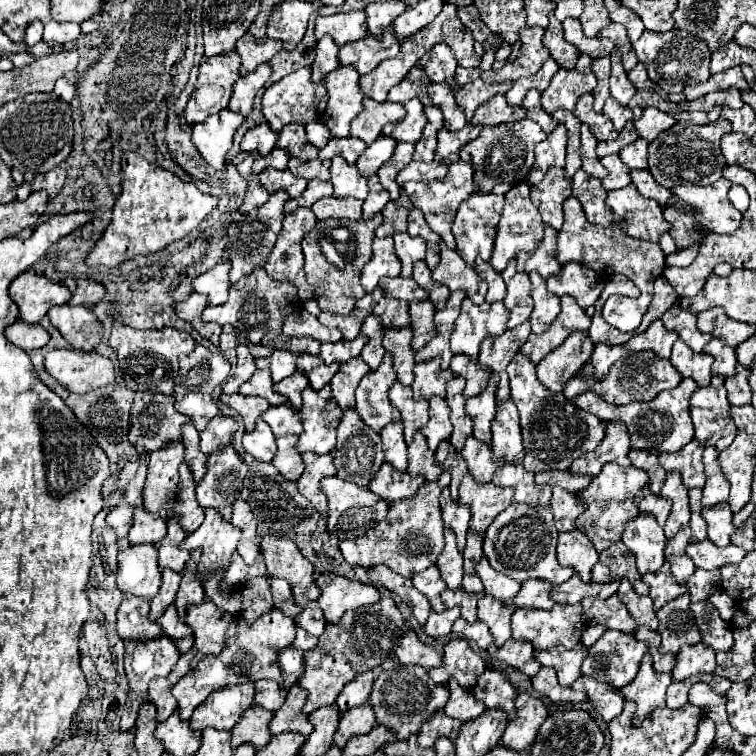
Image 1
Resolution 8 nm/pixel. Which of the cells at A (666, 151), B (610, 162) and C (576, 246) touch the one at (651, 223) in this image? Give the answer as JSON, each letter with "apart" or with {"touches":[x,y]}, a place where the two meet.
{"A":"apart","B":{"touches":[620,187]},"C":{"touches":[631,236]}}

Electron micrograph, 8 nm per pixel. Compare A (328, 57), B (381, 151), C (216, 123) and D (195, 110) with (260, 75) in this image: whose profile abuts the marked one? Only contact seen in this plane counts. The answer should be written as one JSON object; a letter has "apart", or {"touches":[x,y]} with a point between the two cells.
{"A":"apart","B":"apart","C":{"touches":[236,112]},"D":{"touches":[232,91]}}

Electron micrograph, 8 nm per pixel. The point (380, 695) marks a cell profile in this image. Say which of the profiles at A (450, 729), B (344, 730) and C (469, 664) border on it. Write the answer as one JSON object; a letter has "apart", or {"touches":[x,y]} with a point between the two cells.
{"A":{"touches":[427,720]},"B":{"touches":[373,712]},"C":{"touches":[434,681]}}

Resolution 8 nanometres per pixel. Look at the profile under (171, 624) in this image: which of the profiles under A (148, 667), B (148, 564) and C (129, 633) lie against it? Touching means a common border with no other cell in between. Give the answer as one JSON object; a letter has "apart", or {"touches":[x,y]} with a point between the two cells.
{"A":{"touches":[173,643]},"B":"apart","C":{"touches":[160,626]}}

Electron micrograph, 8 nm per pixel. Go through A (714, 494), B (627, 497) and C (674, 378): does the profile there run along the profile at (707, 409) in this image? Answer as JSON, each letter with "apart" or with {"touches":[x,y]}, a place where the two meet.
{"A":{"touches":[713,447]},"B":"apart","C":"apart"}

